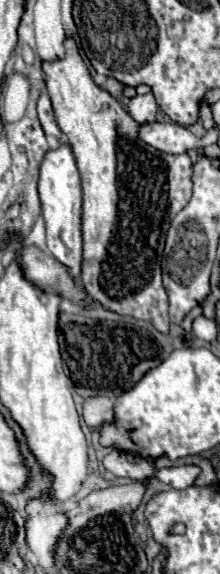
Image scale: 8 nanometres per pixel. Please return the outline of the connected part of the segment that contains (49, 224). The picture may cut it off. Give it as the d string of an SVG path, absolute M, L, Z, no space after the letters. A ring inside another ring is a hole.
M60 145L54 151L48 151L44 163L40 167L40 183L38 183L42 217L46 223L48 251L66 267L70 267L72 275L80 275L82 265L82 187L78 167L68 145Z

